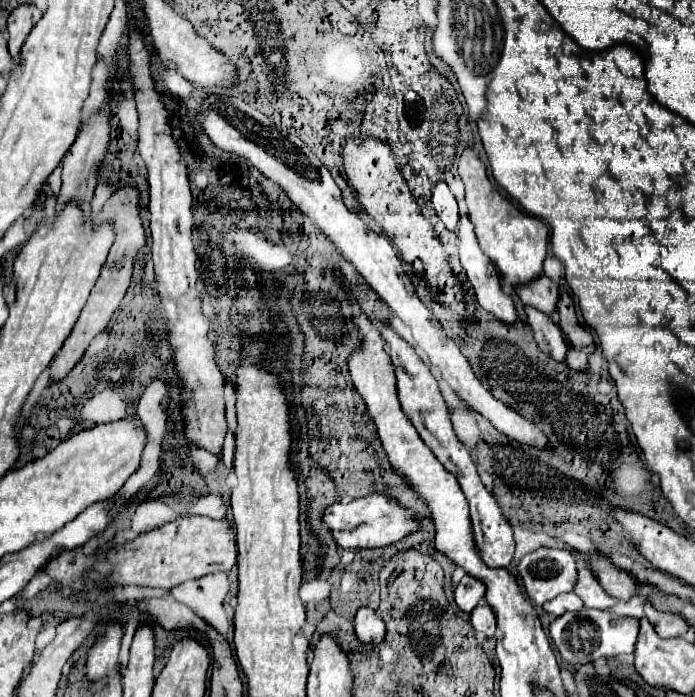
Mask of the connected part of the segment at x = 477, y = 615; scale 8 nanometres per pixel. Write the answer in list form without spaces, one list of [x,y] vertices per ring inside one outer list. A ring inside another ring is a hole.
[[[479,604],[473,612],[471,612],[471,624],[477,632],[483,632],[485,636],[493,636],[495,628],[497,628],[497,620],[495,620],[495,612],[489,604]]]

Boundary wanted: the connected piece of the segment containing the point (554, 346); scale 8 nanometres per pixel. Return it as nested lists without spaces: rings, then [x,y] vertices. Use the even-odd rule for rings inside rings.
[[[525,306],[525,314],[527,314],[527,324],[531,326],[535,342],[541,348],[541,352],[563,362],[569,348],[563,340],[559,324],[551,316],[547,316],[547,314],[531,308],[531,306]]]

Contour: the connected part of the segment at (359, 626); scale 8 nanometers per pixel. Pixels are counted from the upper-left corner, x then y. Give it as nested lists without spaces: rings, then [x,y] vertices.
[[[359,608],[355,614],[355,634],[361,642],[379,644],[385,636],[385,624],[371,608]]]

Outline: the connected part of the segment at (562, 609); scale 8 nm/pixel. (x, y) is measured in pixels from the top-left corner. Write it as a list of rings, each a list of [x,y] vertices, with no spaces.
[[[575,592],[559,594],[559,596],[553,598],[551,602],[543,604],[543,610],[545,610],[549,616],[553,616],[553,618],[557,618],[557,616],[569,612],[569,610],[581,610],[581,608],[583,608],[583,602],[581,602],[581,598],[579,598]]]

